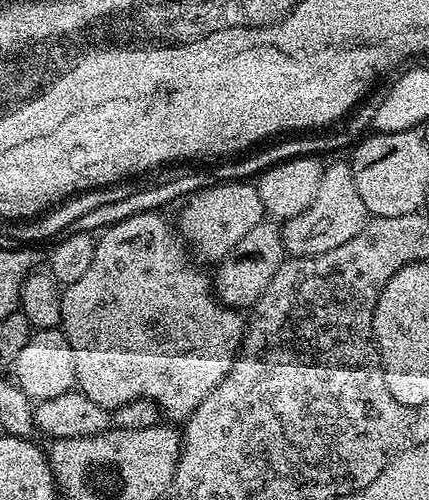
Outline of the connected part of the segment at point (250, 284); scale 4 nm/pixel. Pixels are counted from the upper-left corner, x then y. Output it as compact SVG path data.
M263 220L252 226L252 230L248 230L248 234L240 238L240 242L233 250L232 258L223 259L217 265L219 268L218 280L216 276L216 296L227 308L253 309L255 302L264 294L264 290L268 290L268 282L272 282L276 270L280 270L284 263L286 251L282 244L281 229L277 223L274 223L275 225L272 223L274 222Z

